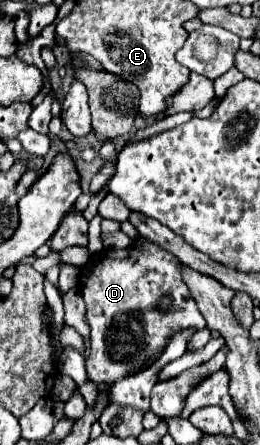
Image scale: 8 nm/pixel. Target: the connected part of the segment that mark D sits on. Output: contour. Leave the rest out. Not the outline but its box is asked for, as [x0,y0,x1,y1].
[80,235,206,383]

